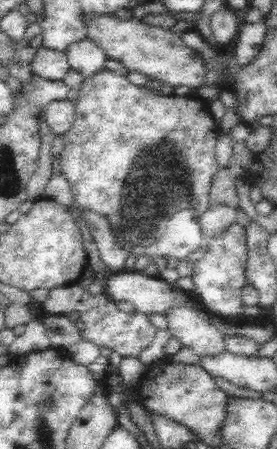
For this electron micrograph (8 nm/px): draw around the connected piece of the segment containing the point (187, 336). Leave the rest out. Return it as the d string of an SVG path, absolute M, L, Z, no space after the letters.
M179 307L166 315L169 330L173 332L173 337L183 342L184 347L190 347L195 353L207 357L217 357L227 352L226 335L203 315L186 307Z

